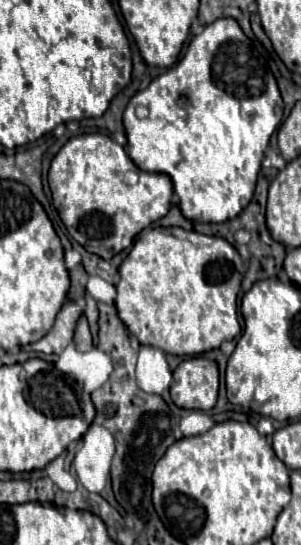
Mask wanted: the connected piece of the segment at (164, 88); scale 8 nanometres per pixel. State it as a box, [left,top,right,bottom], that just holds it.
[124,18,284,224]

